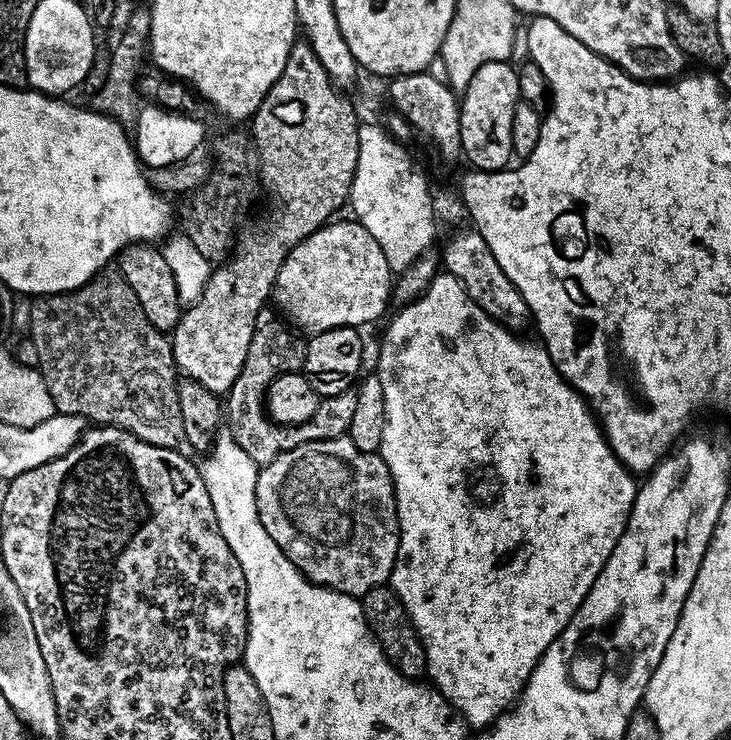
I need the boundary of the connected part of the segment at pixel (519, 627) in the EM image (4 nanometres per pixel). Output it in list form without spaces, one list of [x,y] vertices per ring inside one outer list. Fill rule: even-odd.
[[[437,275],[415,302],[405,303],[401,308],[404,309],[389,322],[384,332],[384,345],[380,348],[380,361],[375,368],[386,394],[386,418],[378,454],[384,459],[392,478],[400,538],[390,587],[396,593],[397,600],[404,605],[414,632],[416,627],[420,635],[422,656],[428,659],[428,676],[436,683],[437,690],[458,711],[492,722],[509,707],[508,695],[523,689],[526,670],[535,668],[541,654],[551,646],[572,615],[579,610],[584,594],[592,589],[597,572],[608,553],[615,549],[620,533],[624,531],[624,521],[636,497],[638,484],[632,481],[635,480],[633,473],[616,459],[608,447],[608,441],[584,397],[560,377],[543,343],[531,344],[528,340],[519,340],[515,331],[487,316],[466,295],[455,276]]]

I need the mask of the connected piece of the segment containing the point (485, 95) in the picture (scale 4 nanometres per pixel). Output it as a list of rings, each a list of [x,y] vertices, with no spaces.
[[[507,60],[486,62],[478,74],[470,78],[470,86],[459,97],[460,147],[463,159],[468,159],[473,169],[482,172],[498,172],[509,167],[513,159],[512,127],[514,110],[521,103],[518,86],[519,71]]]

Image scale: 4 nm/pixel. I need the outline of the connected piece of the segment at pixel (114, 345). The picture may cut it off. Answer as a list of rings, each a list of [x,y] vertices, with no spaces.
[[[109,266],[91,276],[81,288],[75,288],[69,292],[59,292],[53,296],[37,296],[31,301],[32,309],[28,312],[28,332],[30,342],[36,351],[36,364],[39,372],[48,387],[50,398],[57,413],[62,415],[84,416],[88,422],[96,426],[115,426],[124,428],[130,434],[134,434],[142,442],[153,444],[159,448],[179,449],[184,439],[182,430],[182,410],[178,410],[178,369],[176,360],[172,356],[172,342],[165,333],[159,332],[146,318],[142,310],[142,302],[138,302],[138,294],[130,290],[130,282],[120,273],[119,267]]]

